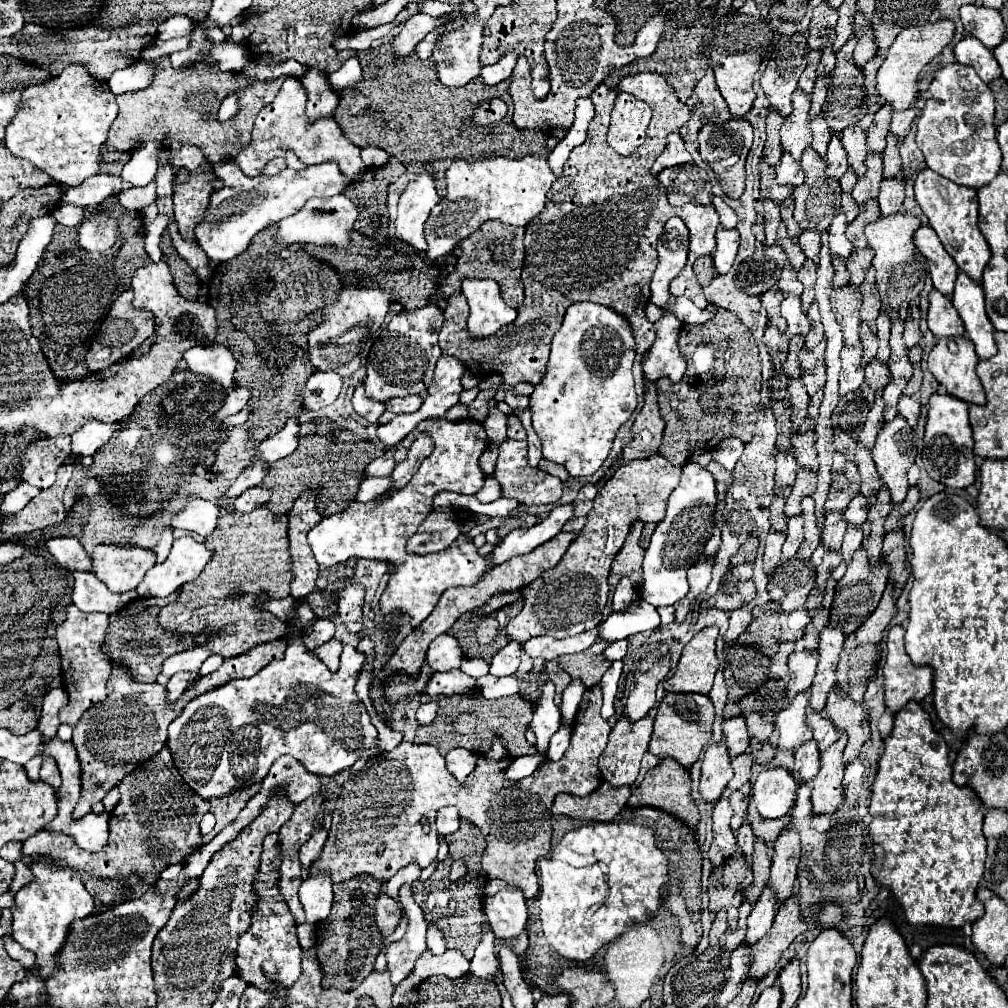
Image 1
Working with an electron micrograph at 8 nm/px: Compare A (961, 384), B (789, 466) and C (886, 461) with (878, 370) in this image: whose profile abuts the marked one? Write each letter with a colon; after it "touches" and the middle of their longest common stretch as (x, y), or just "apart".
A: apart
B: apart
C: apart

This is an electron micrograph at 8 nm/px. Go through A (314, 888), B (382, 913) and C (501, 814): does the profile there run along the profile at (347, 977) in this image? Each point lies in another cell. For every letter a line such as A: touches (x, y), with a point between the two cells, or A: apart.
A: touches (331, 906)
B: touches (374, 916)
C: touches (359, 876)

